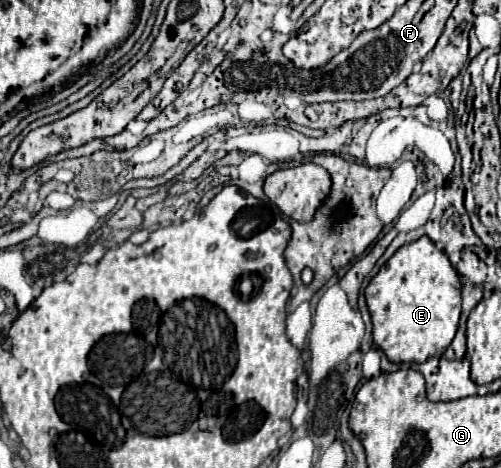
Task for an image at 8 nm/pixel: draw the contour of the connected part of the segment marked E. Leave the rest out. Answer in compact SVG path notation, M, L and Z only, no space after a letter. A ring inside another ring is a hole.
M424 235L414 243L400 247L376 273L376 277L366 287L366 303L374 323L374 343L386 353L392 363L424 363L430 357L438 357L452 343L458 317L461 315L461 283L456 269L450 265L450 259L444 251L436 249L436 245Z

